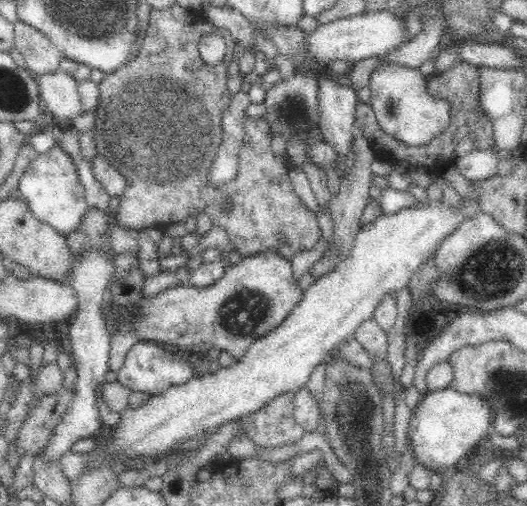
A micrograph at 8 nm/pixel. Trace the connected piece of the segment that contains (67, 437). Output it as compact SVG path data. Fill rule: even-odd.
M84 250L79 256L74 256L73 281L71 287L78 296L78 307L76 318L69 326L69 338L67 343L71 344L72 363L77 369L74 397L70 399L67 412L59 419L54 428L51 438L39 451L40 459L47 463L54 463L62 455L66 455L72 449L72 445L80 439L92 438L102 426L98 404L96 404L96 389L100 387L100 381L104 381L109 371L109 339L111 330L106 325L106 317L102 307L106 300L107 292L112 284L110 279L114 277L115 267L110 258L100 250Z

